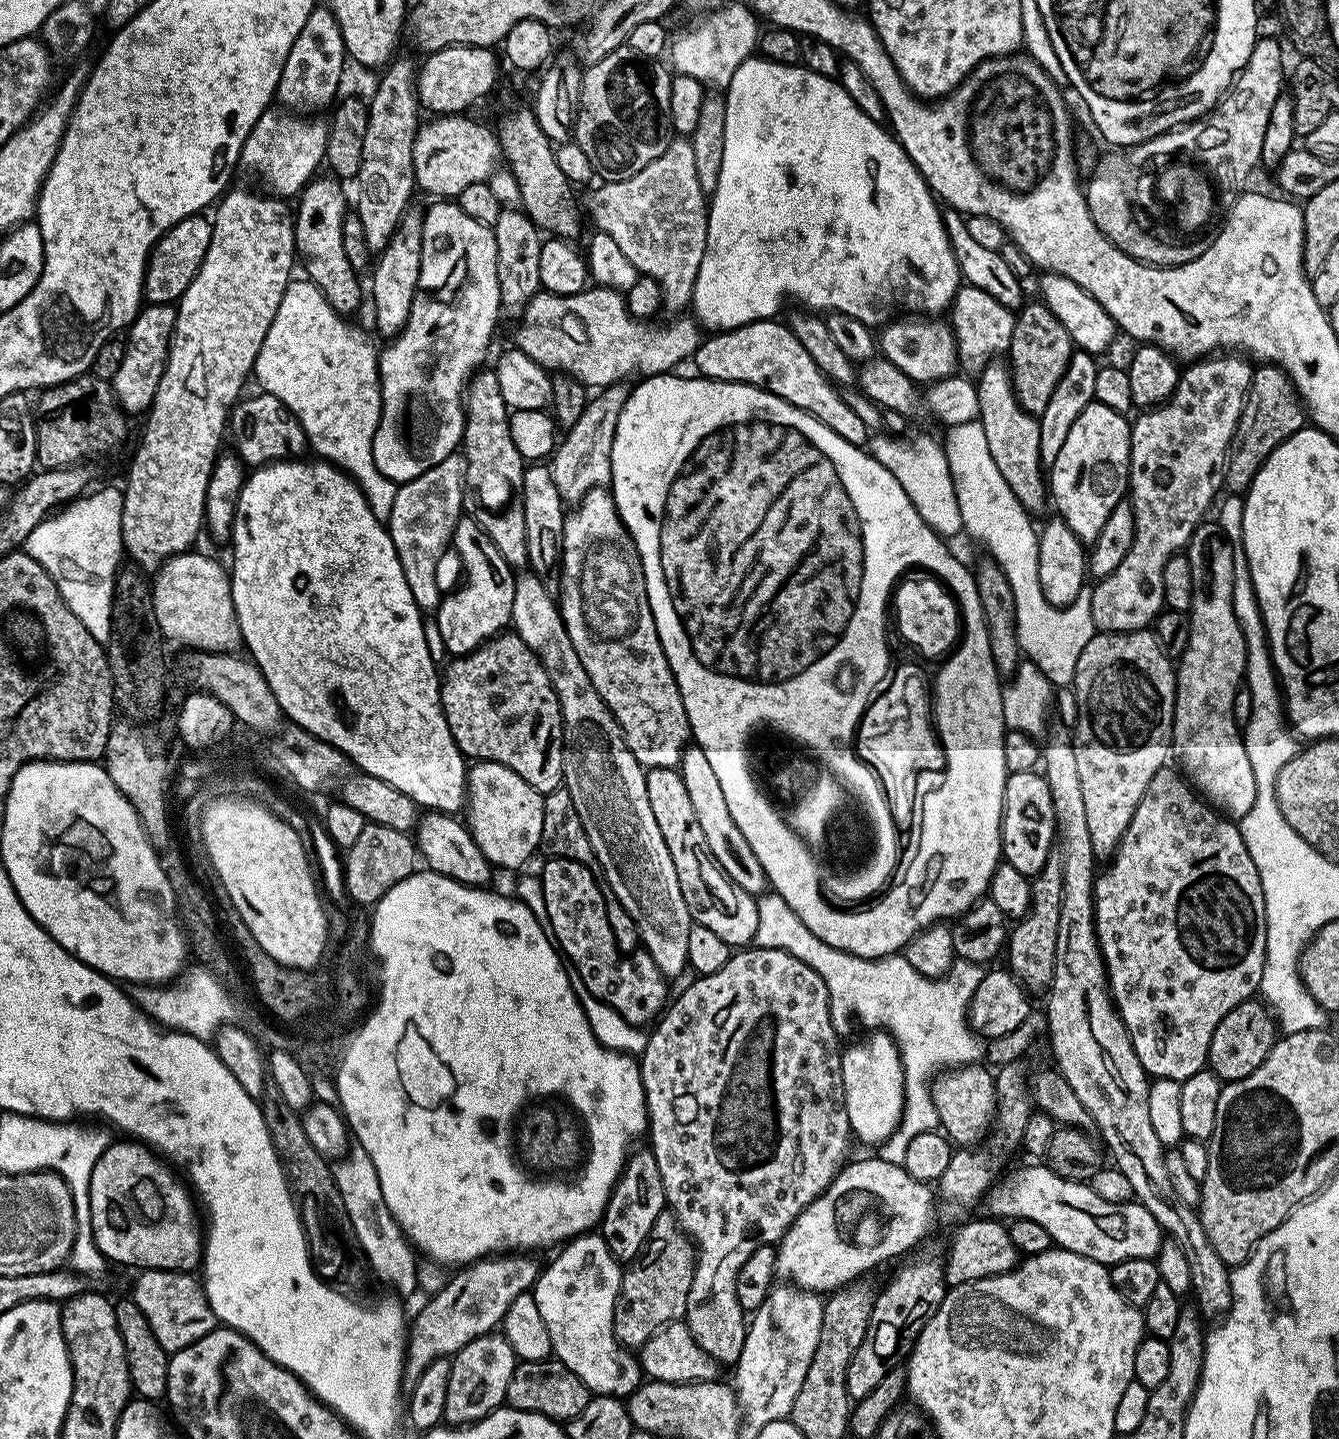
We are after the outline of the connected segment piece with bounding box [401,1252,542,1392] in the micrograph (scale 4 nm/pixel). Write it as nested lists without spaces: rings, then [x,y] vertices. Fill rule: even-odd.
[[[507,1252],[507,1253],[496,1254],[491,1257],[485,1257],[483,1258],[483,1260],[473,1261],[472,1264],[467,1265],[462,1269],[459,1269],[458,1271],[455,1271],[458,1273],[455,1274],[453,1279],[451,1277],[445,1283],[445,1286],[442,1289],[442,1291],[433,1293],[427,1299],[429,1301],[419,1310],[414,1320],[412,1321],[411,1319],[411,1322],[409,1323],[408,1346],[405,1352],[403,1382],[401,1384],[401,1389],[403,1391],[409,1392],[412,1390],[413,1386],[417,1384],[418,1378],[420,1378],[422,1374],[425,1373],[426,1367],[430,1366],[430,1362],[445,1359],[455,1355],[458,1350],[463,1348],[463,1346],[469,1345],[470,1342],[474,1340],[474,1338],[489,1335],[494,1329],[497,1329],[503,1323],[504,1316],[507,1310],[509,1310],[511,1303],[514,1302],[514,1299],[518,1298],[518,1295],[526,1291],[531,1291],[532,1288],[535,1287],[535,1282],[542,1270],[541,1264],[539,1265],[536,1259],[534,1258],[529,1259],[526,1256],[529,1255],[526,1255],[525,1253],[522,1252]]]

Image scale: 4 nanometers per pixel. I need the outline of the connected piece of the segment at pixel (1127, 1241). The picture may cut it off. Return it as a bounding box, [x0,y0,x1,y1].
[986,1166,1162,1265]

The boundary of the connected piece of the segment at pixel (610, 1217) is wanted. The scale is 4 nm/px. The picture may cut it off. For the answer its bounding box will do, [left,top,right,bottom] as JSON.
[598,1147,666,1262]

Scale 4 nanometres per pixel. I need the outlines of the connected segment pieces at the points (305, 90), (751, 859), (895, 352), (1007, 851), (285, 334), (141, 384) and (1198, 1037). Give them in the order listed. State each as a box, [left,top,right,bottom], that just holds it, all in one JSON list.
[[275,6,346,114],[678,746,769,894],[878,316,959,384],[1002,771,1058,876],[253,278,398,522],[110,304,176,414],[1096,766,1268,1082]]

